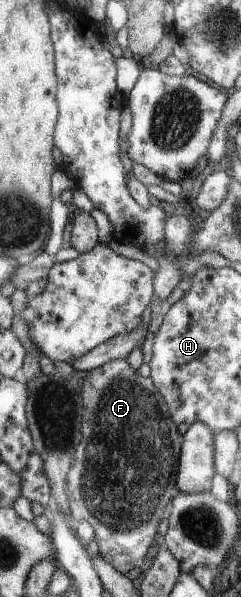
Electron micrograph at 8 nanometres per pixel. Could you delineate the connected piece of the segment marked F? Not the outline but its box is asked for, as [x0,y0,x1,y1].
[66,358,184,574]

